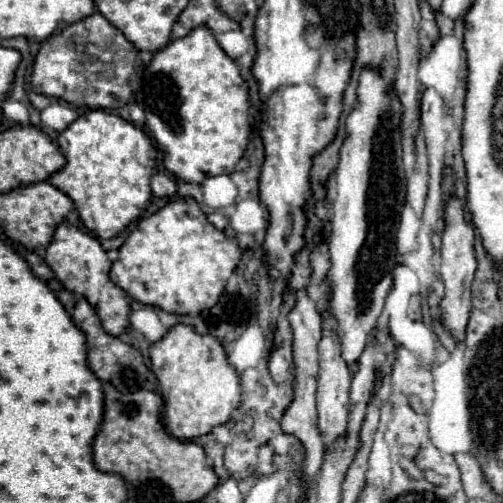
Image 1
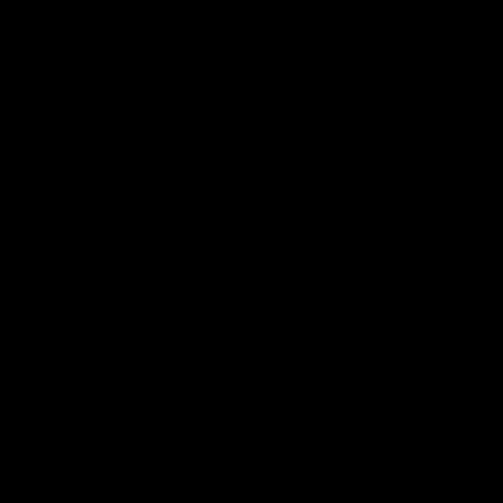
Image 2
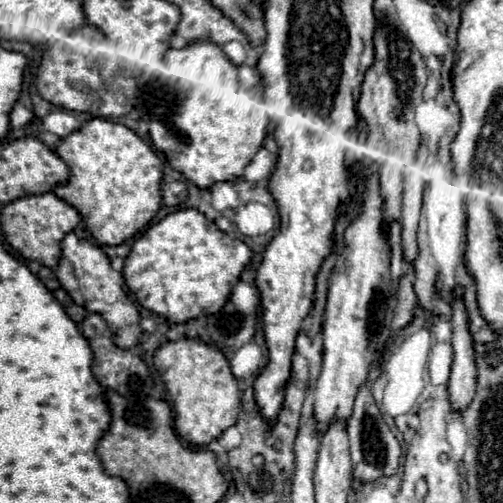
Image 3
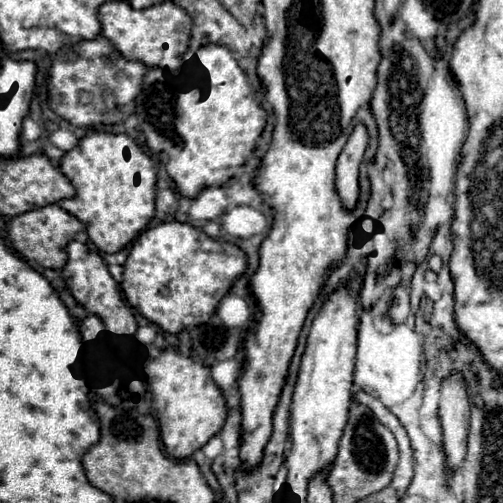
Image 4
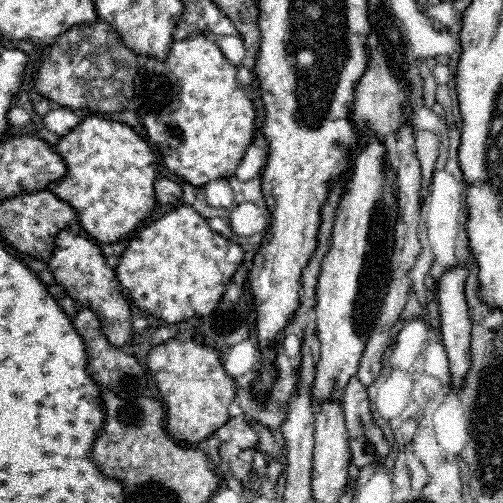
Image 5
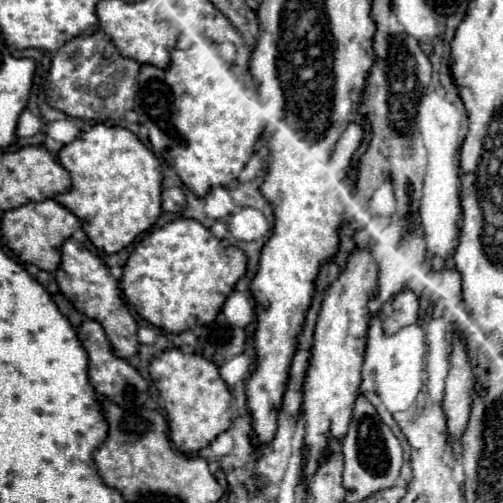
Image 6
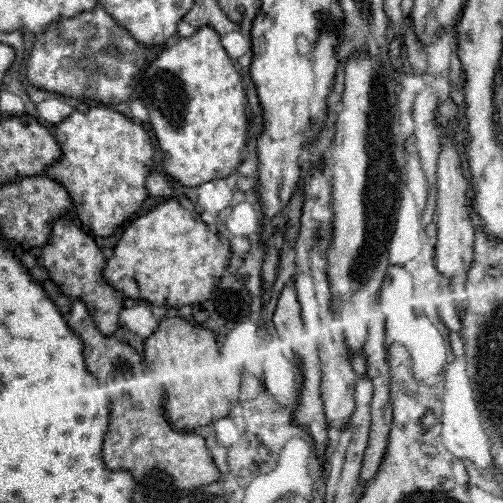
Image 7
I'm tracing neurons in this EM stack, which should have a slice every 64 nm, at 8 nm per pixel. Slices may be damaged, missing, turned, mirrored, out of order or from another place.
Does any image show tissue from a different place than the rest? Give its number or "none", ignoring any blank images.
none

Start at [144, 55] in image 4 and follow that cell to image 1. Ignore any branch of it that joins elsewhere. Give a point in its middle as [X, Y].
[145, 9]

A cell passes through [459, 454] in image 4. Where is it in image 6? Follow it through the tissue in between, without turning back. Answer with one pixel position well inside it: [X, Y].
[460, 383]

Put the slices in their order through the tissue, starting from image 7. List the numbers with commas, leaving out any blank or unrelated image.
7, 1, 5, 3, 6, 4

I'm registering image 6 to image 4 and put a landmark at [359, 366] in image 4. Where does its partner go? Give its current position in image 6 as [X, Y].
[364, 370]

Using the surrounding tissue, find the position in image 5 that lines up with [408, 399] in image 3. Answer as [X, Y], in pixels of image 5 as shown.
[403, 396]

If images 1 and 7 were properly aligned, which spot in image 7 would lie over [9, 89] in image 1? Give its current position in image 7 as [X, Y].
[7, 84]

